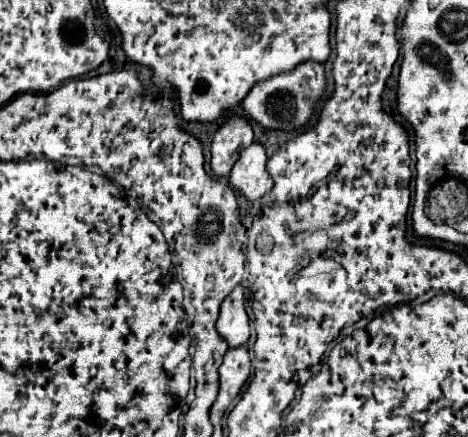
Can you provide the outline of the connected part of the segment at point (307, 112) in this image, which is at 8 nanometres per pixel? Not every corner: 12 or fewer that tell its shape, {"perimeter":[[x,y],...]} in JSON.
{"perimeter":[[305,62],[243,100],[265,130],[301,134],[327,90],[325,68]]}

